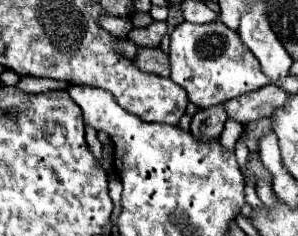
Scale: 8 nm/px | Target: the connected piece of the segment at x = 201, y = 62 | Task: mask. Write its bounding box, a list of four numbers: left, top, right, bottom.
[170,22,270,108]

